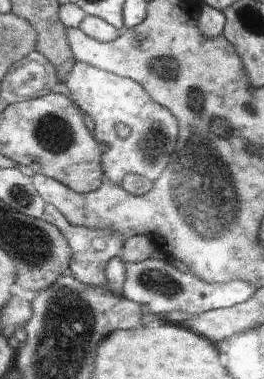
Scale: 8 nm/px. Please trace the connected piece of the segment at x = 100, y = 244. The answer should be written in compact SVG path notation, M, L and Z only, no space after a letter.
M46 203L42 220L54 224L56 228L62 229L65 236L69 239L69 245L73 248L73 258L70 259L69 272L84 284L94 285L95 287L106 287L109 283L108 266L109 260L121 253L124 240L117 233L102 231L101 229L91 229L88 227L79 227L74 224L59 208L53 204Z

